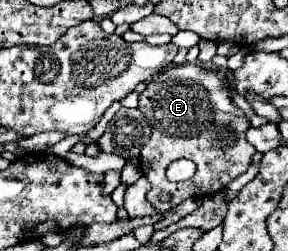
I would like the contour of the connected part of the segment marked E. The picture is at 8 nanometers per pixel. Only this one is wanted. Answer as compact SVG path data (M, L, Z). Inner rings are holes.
M184 63L154 75L140 93L138 107L152 125L150 141L140 151L140 169L152 185L146 197L158 211L168 211L188 197L206 197L222 191L252 165L256 149L246 141L246 129L250 123L242 109L232 101L226 75L226 69ZM182 157L192 159L198 165L198 171L188 181L172 183L164 175L166 167ZM162 193L168 193L170 199L160 201Z

